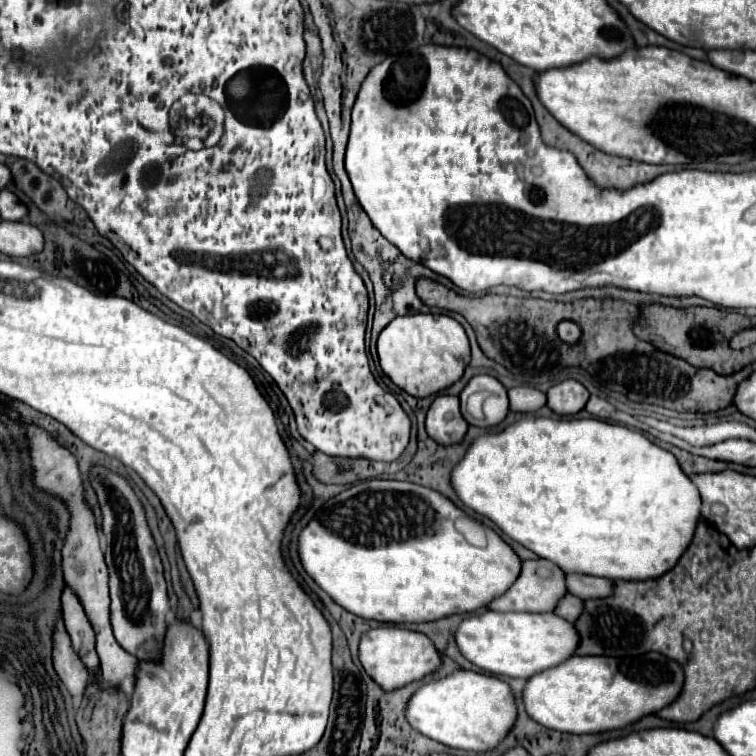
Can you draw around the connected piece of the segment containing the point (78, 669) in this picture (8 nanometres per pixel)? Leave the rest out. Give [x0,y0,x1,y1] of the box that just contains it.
[53,619,89,695]

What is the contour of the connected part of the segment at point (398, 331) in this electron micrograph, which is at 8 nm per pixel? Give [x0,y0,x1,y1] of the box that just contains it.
[379,313,471,397]

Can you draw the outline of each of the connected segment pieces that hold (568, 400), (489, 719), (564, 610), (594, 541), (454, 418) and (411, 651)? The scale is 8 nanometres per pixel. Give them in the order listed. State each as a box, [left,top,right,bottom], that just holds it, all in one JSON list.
[[547,381,589,415],[407,671,517,753],[555,595,583,623],[453,417,701,581],[427,395,467,445],[359,627,443,691]]

